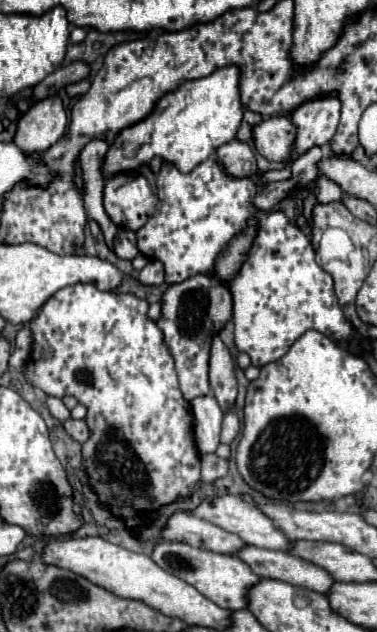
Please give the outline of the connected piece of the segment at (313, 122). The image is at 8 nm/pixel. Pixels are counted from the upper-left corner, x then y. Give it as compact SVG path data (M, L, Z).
M336 92L300 104L292 112L292 122L298 128L296 150L292 160L312 146L324 146L332 140L340 118L340 100Z

